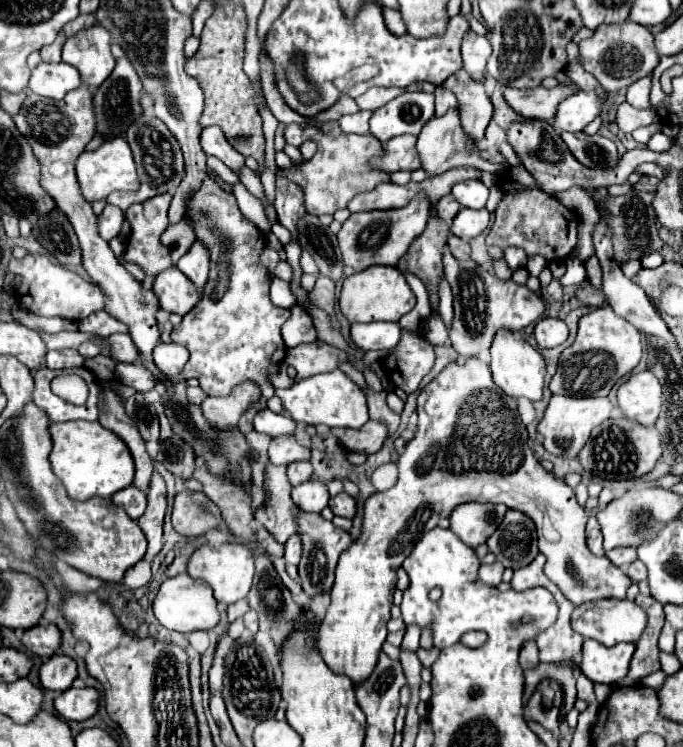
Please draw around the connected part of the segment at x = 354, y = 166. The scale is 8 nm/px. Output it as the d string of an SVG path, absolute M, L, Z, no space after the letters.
M325 122L321 130L313 126L301 126L301 124L289 124L283 132L283 138L291 146L301 146L305 140L319 142L317 154L307 162L307 178L303 178L303 192L305 192L305 208L309 214L321 216L321 214L333 214L339 208L345 208L347 202L361 192L373 190L379 182L389 182L389 174L381 170L369 168L369 158L383 154L383 144L375 136L357 136L357 134L345 134L339 130L337 122Z

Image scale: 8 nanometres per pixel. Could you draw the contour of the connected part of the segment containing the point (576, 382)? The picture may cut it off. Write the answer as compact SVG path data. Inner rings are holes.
M609 306L595 308L579 320L577 338L561 352L559 368L549 388L553 394L563 396L607 396L613 384L639 364L641 354L641 332L625 318L619 318Z

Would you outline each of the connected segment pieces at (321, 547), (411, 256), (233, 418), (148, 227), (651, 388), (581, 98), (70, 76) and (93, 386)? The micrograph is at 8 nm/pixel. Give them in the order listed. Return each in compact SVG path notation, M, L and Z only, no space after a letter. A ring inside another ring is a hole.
M297 512L297 534L303 542L303 556L299 562L299 576L305 594L311 598L319 592L327 592L333 586L333 572L339 560L339 554L353 542L349 534L337 526L333 526L329 520L325 520L321 514L307 514Z
M429 218L425 232L413 242L407 256L403 256L397 264L401 272L407 268L413 274L417 274L423 282L431 280L431 290L433 290L431 306L437 304L437 282L443 272L441 256L443 256L443 246L447 242L447 234L449 234L449 226L445 222Z
M253 382L239 384L227 398L205 398L201 410L217 428L235 428L241 414L259 400L259 388Z
M159 194L159 196L155 196L155 198L147 200L147 202L133 204L125 212L125 218L131 224L131 236L129 236L129 242L127 242L125 256L119 259L121 264L135 262L137 266L143 268L143 272L147 276L157 276L159 272L163 272L165 268L171 266L171 258L169 258L165 246L161 244L161 234L167 228L167 210L169 210L169 204L171 204L171 194Z
M645 370L633 374L625 384L619 386L617 400L627 418L643 426L651 426L655 424L663 404L663 390L655 374Z
M579 90L571 98L559 104L555 114L555 130L561 132L581 132L591 120L601 116L605 106L605 98L601 98L595 90Z
M39 64L29 78L29 90L51 98L51 100L61 100L69 90L77 90L81 86L81 76L79 72L65 64Z
M41 366L35 372L35 392L33 402L47 414L51 422L67 422L67 420L97 420L99 416L99 382L93 378L93 374L87 368L75 368L75 370L49 370L47 366ZM59 374L79 374L87 386L89 386L89 400L85 406L73 406L59 396L55 396L49 388L51 380Z

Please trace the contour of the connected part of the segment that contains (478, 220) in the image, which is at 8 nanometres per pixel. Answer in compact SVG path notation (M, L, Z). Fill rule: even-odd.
M461 208L459 214L453 218L451 224L451 234L463 238L463 240L471 240L475 236L479 236L489 224L489 212L483 210L471 210L471 208Z

